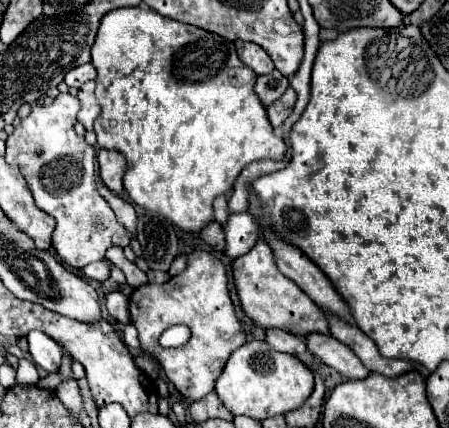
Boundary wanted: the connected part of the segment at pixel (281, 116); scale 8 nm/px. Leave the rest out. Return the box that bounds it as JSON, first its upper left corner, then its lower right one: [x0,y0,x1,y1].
[267,87,297,127]

